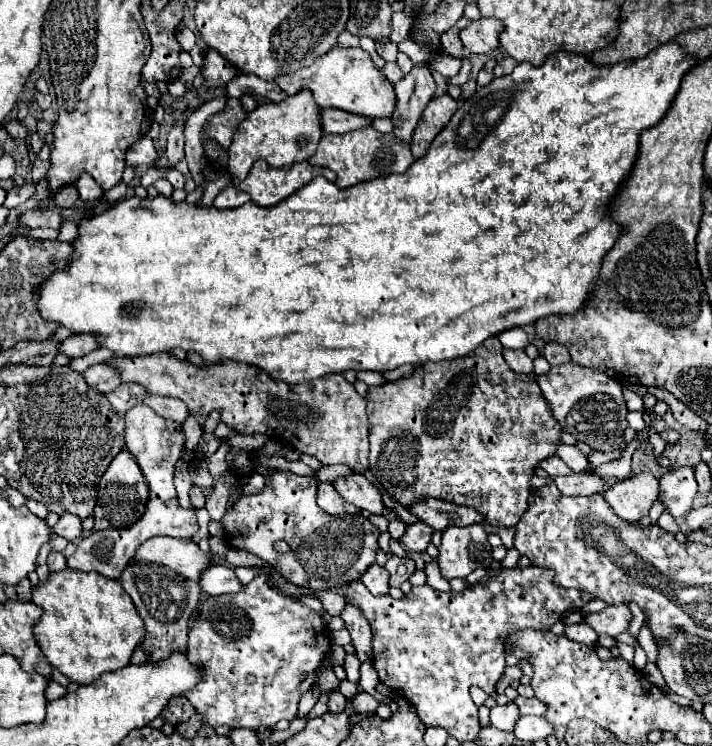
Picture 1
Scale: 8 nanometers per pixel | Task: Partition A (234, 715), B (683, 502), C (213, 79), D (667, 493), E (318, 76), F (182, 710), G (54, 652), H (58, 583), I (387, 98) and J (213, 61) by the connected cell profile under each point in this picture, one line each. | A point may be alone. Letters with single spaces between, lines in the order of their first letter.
A
B D
C J
E I
F
G H

